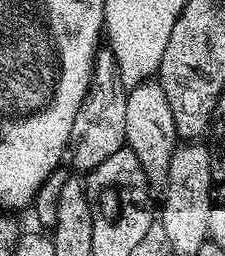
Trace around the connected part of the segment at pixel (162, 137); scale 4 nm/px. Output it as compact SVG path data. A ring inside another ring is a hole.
M151 78L145 80L143 84L133 85L127 91L126 105L128 114L124 114L125 147L130 148L132 154L136 154L136 158L140 158L140 164L144 166L144 172L151 185L165 185L172 154L180 143L180 137L176 130L176 122L172 118L172 106L168 106L168 98L161 83Z

